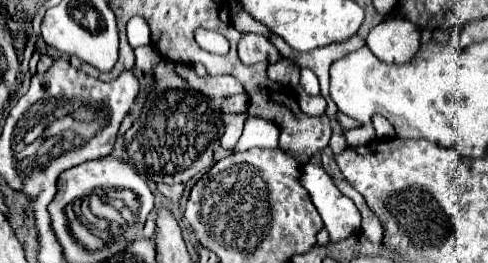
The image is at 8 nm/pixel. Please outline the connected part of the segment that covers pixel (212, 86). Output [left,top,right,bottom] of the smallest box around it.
[175,65,245,99]

